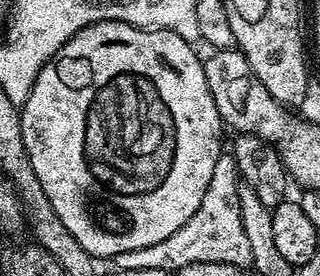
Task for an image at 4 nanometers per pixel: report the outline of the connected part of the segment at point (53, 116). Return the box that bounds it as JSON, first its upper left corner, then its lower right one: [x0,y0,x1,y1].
[19,20,222,258]

